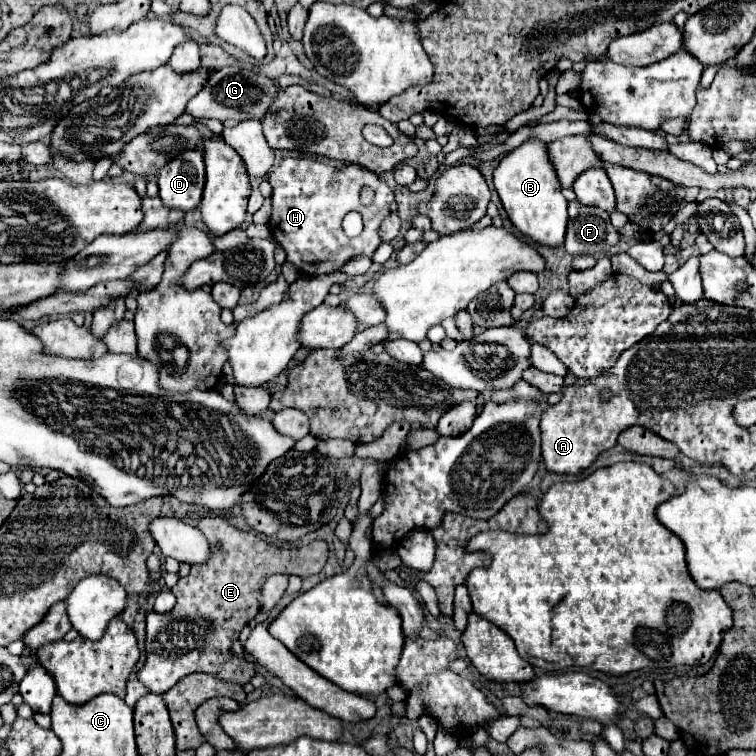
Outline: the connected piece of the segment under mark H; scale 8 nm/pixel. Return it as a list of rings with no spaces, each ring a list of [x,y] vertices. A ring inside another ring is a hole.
[[[285,158],[277,168],[273,168],[269,182],[273,186],[273,214],[267,226],[273,238],[287,252],[287,260],[301,272],[301,276],[331,274],[355,256],[373,256],[381,244],[379,224],[389,216],[393,192],[377,174],[363,166],[331,166],[313,158]],[[365,186],[375,192],[371,206],[363,206],[359,202],[361,188]],[[353,210],[363,216],[365,224],[363,234],[357,238],[349,238],[341,228],[343,216]]]

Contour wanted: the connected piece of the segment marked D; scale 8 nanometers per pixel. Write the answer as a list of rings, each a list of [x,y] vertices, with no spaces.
[[[193,148],[179,154],[159,170],[159,198],[167,208],[191,212],[199,202],[205,186],[203,150]]]

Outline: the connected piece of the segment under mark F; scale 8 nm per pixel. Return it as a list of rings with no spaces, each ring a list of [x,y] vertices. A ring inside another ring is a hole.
[[[577,200],[569,202],[569,224],[565,236],[565,250],[577,254],[605,254],[605,248],[613,248],[619,242],[619,234],[609,222],[609,214],[601,208],[589,208]]]

